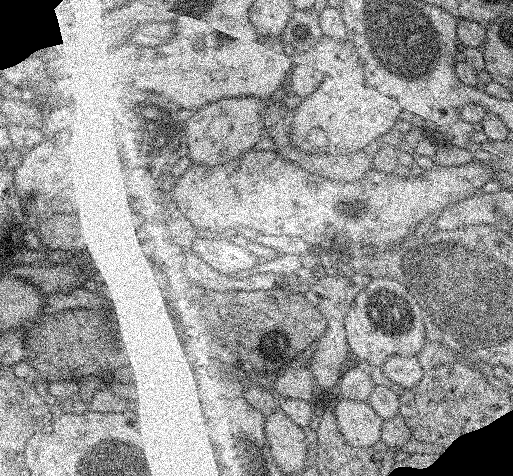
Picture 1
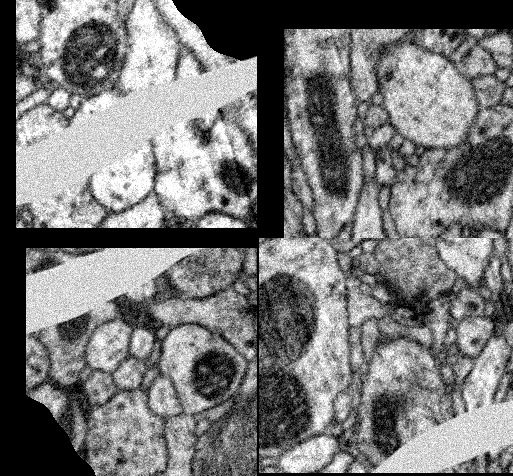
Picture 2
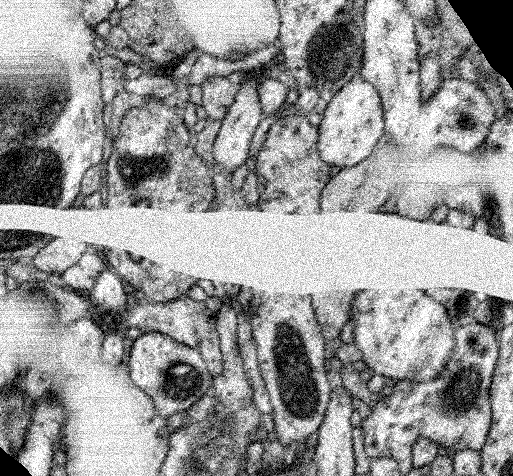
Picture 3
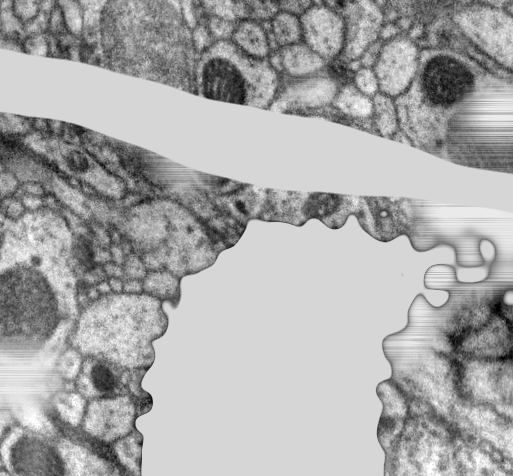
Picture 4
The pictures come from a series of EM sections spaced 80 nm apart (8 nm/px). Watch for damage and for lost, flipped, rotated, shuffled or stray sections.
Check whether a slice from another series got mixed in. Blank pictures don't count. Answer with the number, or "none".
none

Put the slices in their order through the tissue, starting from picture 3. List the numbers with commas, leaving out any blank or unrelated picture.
3, 2, 1, 4

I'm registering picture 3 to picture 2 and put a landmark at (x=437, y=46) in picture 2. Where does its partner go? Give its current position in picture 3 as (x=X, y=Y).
(x=410, y=206)

